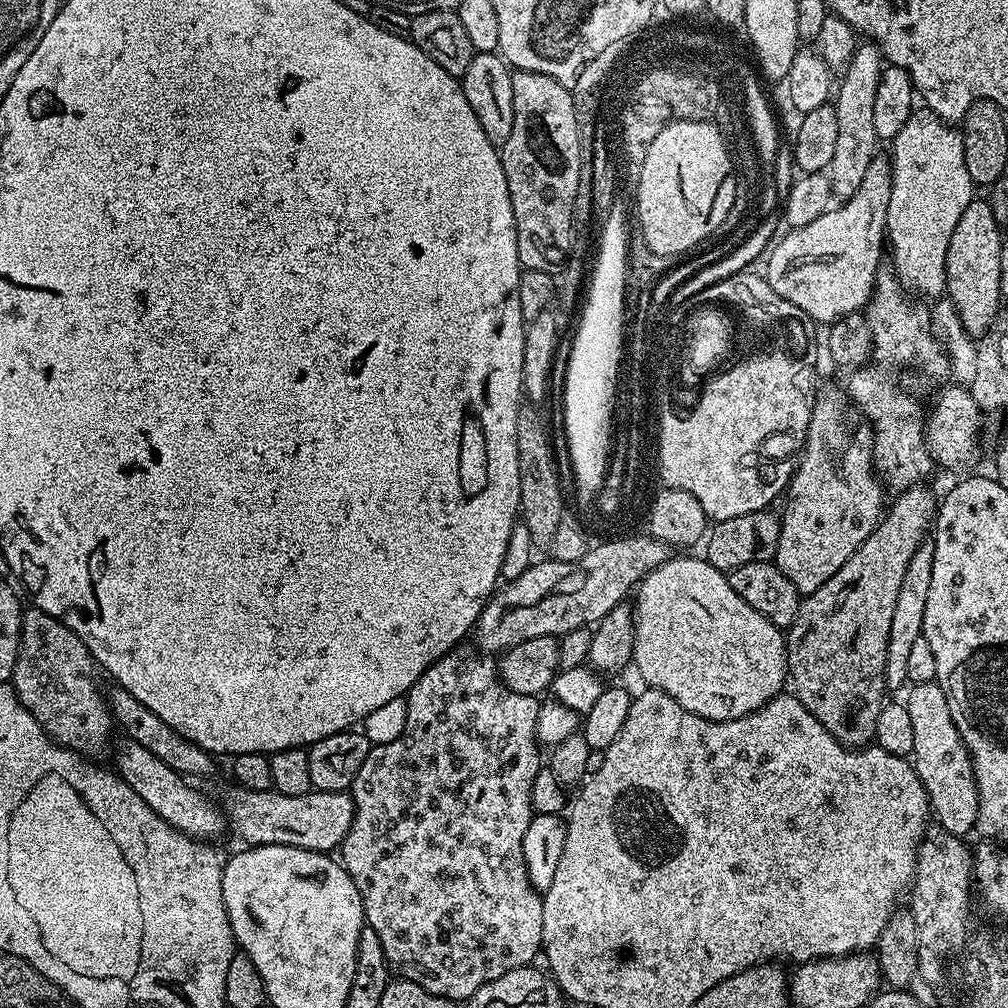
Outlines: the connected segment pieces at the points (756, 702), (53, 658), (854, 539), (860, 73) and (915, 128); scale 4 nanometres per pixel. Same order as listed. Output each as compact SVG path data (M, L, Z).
M692 554L681 555L684 556L681 560L668 559L665 564L658 566L650 575L645 576L635 589L634 619L636 633L633 638L632 654L634 667L636 666L637 670L640 671L641 678L645 680L643 683L647 687L662 689L666 694L670 694L670 698L674 698L674 702L678 702L686 710L690 710L702 718L707 720L737 720L743 716L749 716L752 712L757 712L759 708L764 708L766 702L770 702L774 697L785 691L784 680L786 684L786 673L788 672L785 637L782 635L781 629L774 627L762 614L758 614L758 610L754 610L754 606L746 606L746 602L742 602L742 598L738 598L738 594L734 594L725 573L708 564L704 558L695 560L694 557L688 555Z
M32 606L29 609L22 615L20 649L10 681L12 688L22 707L34 714L51 740L85 758L96 758L107 746L112 728L114 732L109 701L96 685L98 665L74 630L41 608Z
M836 384L817 387L816 400L812 404L812 417L808 427L808 437L804 439L798 463L788 481L784 500L784 513L779 513L780 533L774 562L794 582L797 592L807 594L818 590L866 538L876 529L886 508L885 485L876 475L872 466L872 428L866 422L856 421L853 405L845 391Z
M871 42L861 43L839 77L838 87L834 92L834 107L838 114L838 138L834 158L830 158L826 175L832 187L833 197L840 202L849 200L854 190L858 190L870 162L878 156L878 141L874 130L874 93L878 90L881 67L879 47Z
M927 110L913 111L912 117L906 122L906 126L902 126L902 130L898 130L896 137L890 141L892 148L892 156L890 155L890 163L892 165L892 189L890 190L890 206L888 207L888 227L886 229L886 240L890 245L890 254L892 250L892 264L894 275L900 284L903 285L905 291L913 297L924 298L920 296L941 296L946 292L946 250L950 250L950 234L954 234L954 226L958 226L958 218L962 218L962 210L966 210L966 206L970 206L970 202L974 199L974 185L970 178L970 170L966 170L966 158L964 157L964 138L959 131L956 132L951 123L945 122L940 117L935 116L933 112Z

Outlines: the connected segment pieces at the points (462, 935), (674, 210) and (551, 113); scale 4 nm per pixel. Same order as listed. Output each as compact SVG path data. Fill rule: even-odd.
M472 646L464 647L453 648L424 671L422 678L418 678L416 685L406 693L408 713L404 716L404 729L400 736L385 744L377 743L370 750L366 762L362 762L362 770L358 770L358 778L354 778L350 789L356 807L354 822L338 849L339 859L350 874L354 886L358 886L367 927L372 928L374 934L378 934L378 942L382 942L389 969L397 977L422 986L422 990L430 990L430 994L457 1002L467 1002L483 984L490 983L494 978L502 978L502 974L510 970L531 965L535 961L532 959L541 955L544 946L544 898L530 882L526 874L526 858L522 854L522 838L526 838L526 826L530 826L534 815L531 787L535 776L542 769L542 745L536 738L540 700L507 688L500 678L497 661L491 655Z
M673 119L646 150L634 203L634 220L638 234L654 254L676 258L679 252L691 253L695 244L717 235L735 204L734 160L728 157L728 144L714 125L711 119Z
M513 71L512 85L514 86L514 130L510 130L510 138L506 138L506 142L499 149L500 161L502 162L502 170L506 174L506 186L510 190L510 206L514 206L514 222L516 223L516 233L518 234L518 258L520 259L521 269L538 270L539 272L559 273L558 270L568 260L572 248L576 250L578 257L585 256L588 250L588 244L583 240L574 240L574 216L586 216L588 214L574 214L576 210L576 202L584 202L584 204L592 204L592 192L578 192L578 188L586 188L592 190L592 186L582 186L582 182L578 182L578 176L588 174L589 178L593 178L592 158L593 148L590 144L584 144L580 147L580 131L582 125L575 118L574 102L572 96L563 83L554 78L550 78L541 72L522 72Z

